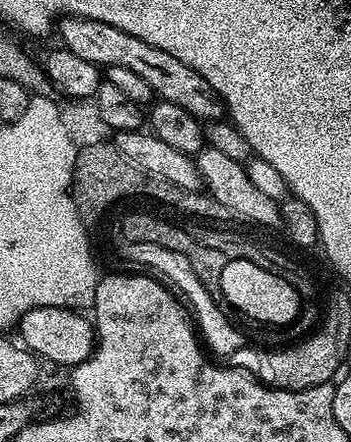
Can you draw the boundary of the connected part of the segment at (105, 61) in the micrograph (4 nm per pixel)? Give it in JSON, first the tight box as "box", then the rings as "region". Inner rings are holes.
{"box":[56,16,223,123],"region":[[[66,16],[57,23],[56,34],[57,30],[62,37],[61,45],[80,56],[80,60],[88,60],[99,68],[129,68],[142,79],[148,80],[148,88],[152,88],[154,95],[161,101],[184,108],[205,123],[217,122],[223,117],[222,97],[212,88],[212,84],[208,84],[208,80],[204,80],[204,76],[200,76],[192,68],[188,68],[188,64],[180,64],[176,56],[168,56],[168,52],[144,44],[144,40],[128,36],[128,32],[120,32],[120,28],[112,28],[112,24],[104,24],[98,20]]]}

